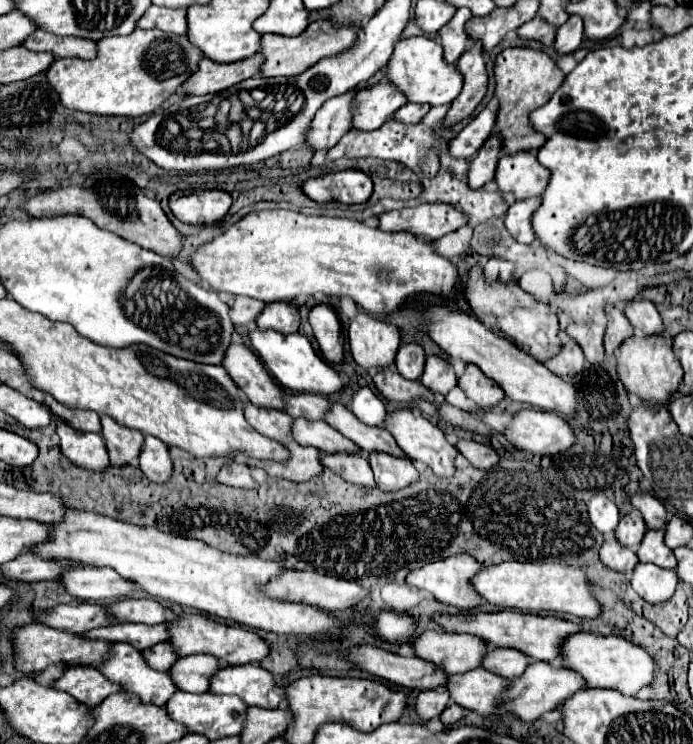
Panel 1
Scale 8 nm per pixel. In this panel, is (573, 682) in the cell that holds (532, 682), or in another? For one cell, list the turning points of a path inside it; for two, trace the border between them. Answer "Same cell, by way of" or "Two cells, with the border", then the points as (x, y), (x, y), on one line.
Same cell, by way of (534, 680)

